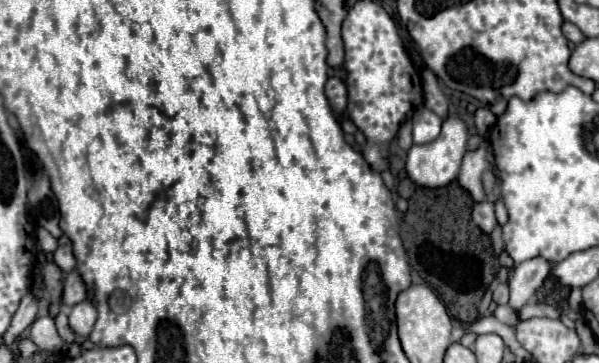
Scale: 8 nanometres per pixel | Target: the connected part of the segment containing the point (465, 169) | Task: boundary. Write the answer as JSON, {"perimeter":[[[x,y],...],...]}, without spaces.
{"perimeter":[[[481,146],[473,152],[467,152],[463,156],[461,162],[461,170],[459,170],[459,184],[471,192],[473,200],[481,202],[487,200],[485,192],[483,192],[483,184],[481,184],[481,176],[485,170],[491,170],[493,166],[493,154],[489,152],[487,146]]]}

